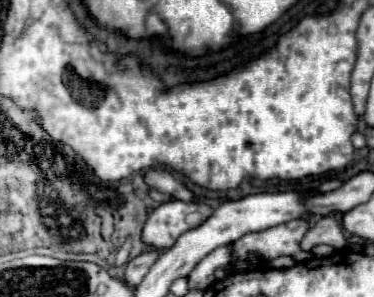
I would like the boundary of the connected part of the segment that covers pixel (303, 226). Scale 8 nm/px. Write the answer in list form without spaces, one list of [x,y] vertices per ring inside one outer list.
[[[293,219],[289,223],[281,223],[265,231],[249,233],[233,243],[233,255],[243,257],[251,251],[259,251],[267,261],[283,255],[295,257],[295,261],[307,261],[313,255],[307,255],[307,251],[301,251],[299,247],[307,231],[309,231],[307,219]]]

